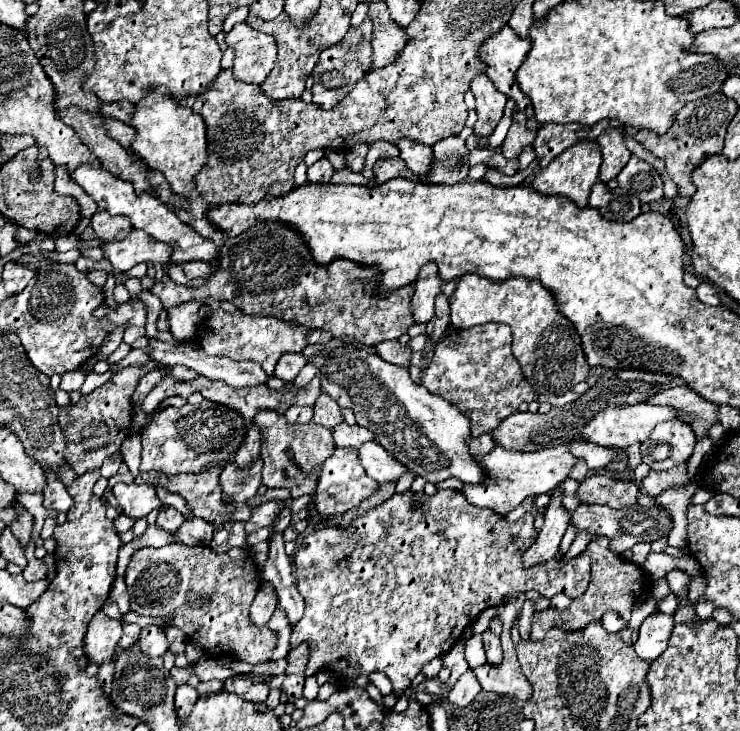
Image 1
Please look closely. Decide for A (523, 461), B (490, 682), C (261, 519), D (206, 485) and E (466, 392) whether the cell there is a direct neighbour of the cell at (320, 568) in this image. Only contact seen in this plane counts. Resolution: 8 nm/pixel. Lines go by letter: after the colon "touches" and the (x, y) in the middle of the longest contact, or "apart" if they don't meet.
A: touches (479, 506)
B: touches (506, 604)
C: apart
D: apart
E: apart

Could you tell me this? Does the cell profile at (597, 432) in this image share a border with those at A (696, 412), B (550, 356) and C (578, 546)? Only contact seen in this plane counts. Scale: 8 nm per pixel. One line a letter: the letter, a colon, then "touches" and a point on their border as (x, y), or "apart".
A: touches (663, 405)
B: apart
C: apart

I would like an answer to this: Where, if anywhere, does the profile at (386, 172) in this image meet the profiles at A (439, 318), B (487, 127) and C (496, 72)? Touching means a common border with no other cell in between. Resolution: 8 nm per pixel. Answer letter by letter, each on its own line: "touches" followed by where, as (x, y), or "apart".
A: apart
B: apart
C: apart

